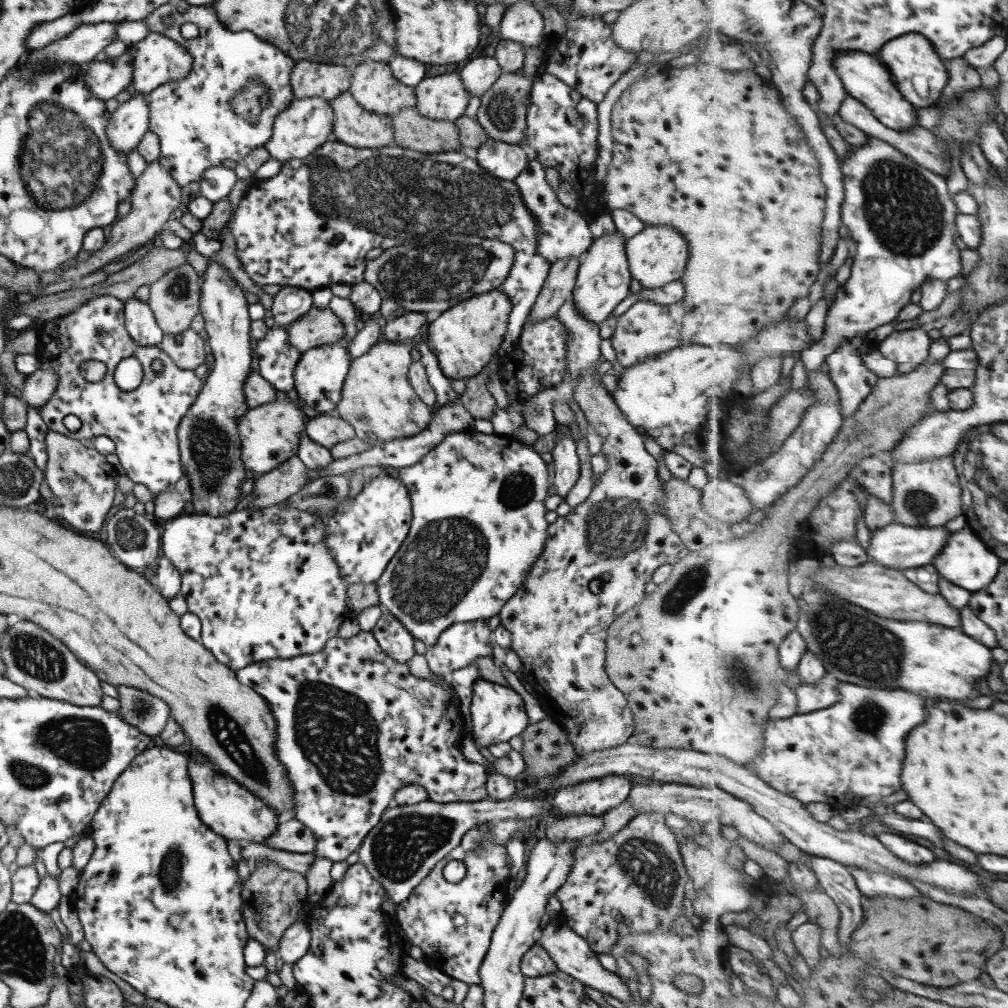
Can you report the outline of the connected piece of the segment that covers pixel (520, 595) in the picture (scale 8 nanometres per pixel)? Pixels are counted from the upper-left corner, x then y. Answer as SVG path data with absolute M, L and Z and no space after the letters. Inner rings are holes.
M567 299L557 309L555 317L559 319L559 323L567 330L568 342L567 344L567 355L568 355L568 368L565 373L566 382L572 381L577 384L574 392L575 403L582 410L584 418L587 421L587 426L591 427L601 437L601 453L606 454L606 460L608 460L607 471L599 476L596 483L591 488L589 496L575 505L565 516L557 517L554 522L547 525L547 538L545 538L545 545L543 545L543 551L541 555L533 561L533 565L529 569L529 574L525 575L522 586L517 587L517 591L511 595L511 598L501 606L501 610L498 612L500 624L508 630L510 634L511 644L510 649L515 652L521 661L521 670L524 680L527 682L529 691L540 701L540 707L545 713L546 719L551 720L553 723L557 723L567 735L567 739L571 745L573 745L573 754L576 757L581 757L591 751L600 751L606 748L616 747L626 742L627 738L633 734L634 726L632 720L632 714L627 706L627 702L624 698L624 694L617 690L616 686L608 679L605 674L605 638L608 626L619 616L619 614L625 612L627 609L632 608L635 604L644 597L643 589L645 583L651 580L652 572L659 568L661 565L672 565L681 557L684 557L688 550L685 545L681 542L676 532L673 532L671 528L671 522L667 520L665 514L659 512L659 503L663 501L663 481L656 475L656 467L658 463L653 456L649 455L643 448L643 442L641 440L641 434L639 434L637 428L629 425L629 421L625 419L625 415L619 411L619 407L614 404L612 398L604 390L603 387L596 385L598 383L595 379L595 362L599 359L600 350L600 336L598 334L598 325L594 324L593 321L585 319L583 315L579 315L573 299ZM591 580L599 580L599 592L593 594L589 590L589 582Z

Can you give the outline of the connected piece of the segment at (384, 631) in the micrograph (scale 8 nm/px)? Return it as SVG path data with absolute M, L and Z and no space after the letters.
M382 609L370 632L389 658L405 664L413 656L413 637L389 611Z

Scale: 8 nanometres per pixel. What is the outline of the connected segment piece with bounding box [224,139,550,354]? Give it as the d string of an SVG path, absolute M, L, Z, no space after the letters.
M333 139L325 141L321 146L317 147L310 155L301 159L292 158L282 163L277 174L271 178L254 180L244 192L244 195L237 203L237 209L232 217L228 218L224 226L225 230L229 230L229 234L235 240L235 258L239 260L243 270L254 284L276 284L281 286L293 286L313 291L319 288L329 287L329 284L346 284L352 285L354 282L363 281L363 270L365 270L365 254L371 248L393 248L405 242L413 242L413 240L421 240L425 234L433 232L449 232L449 234L477 235L489 239L497 239L505 241L505 243L513 247L513 264L509 268L509 274L505 277L503 284L500 284L499 290L502 291L511 304L511 310L507 317L506 332L503 336L501 345L499 346L499 354L507 354L514 350L518 337L522 331L522 325L525 316L529 312L529 308L533 306L536 296L541 290L543 281L549 270L549 262L541 258L537 254L537 220L533 220L533 216L529 214L529 210L525 208L521 196L517 190L517 186L513 181L501 180L495 176L489 176L476 160L468 158L460 151L449 151L442 153L420 153L409 149L399 148L396 145L387 145L385 148L353 148L346 144L337 142Z

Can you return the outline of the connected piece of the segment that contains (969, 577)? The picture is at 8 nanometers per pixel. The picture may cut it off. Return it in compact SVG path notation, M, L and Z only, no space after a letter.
M963 530L963 532L951 533L951 536L947 539L947 545L943 547L941 554L935 557L933 564L939 570L941 578L976 593L983 588L987 588L1000 574L1001 558L997 554L993 554L985 546L985 542L981 538L977 538L971 530Z

